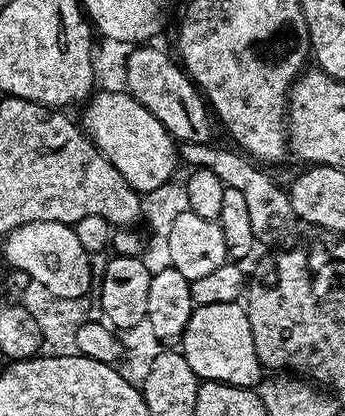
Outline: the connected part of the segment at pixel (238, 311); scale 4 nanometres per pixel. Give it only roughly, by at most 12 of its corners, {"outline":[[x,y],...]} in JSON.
{"outline":[[241,302],[195,307],[180,350],[199,380],[264,378]]}

